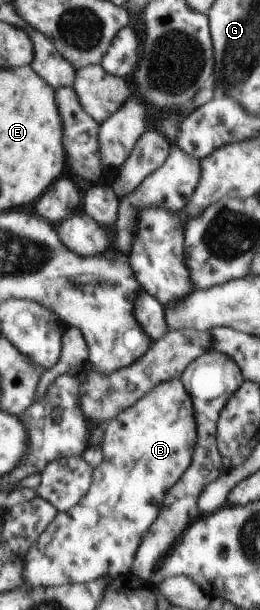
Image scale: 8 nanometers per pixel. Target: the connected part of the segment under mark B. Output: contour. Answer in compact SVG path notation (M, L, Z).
M181 379L167 380L166 382L157 384L152 390L149 390L142 396L138 402L129 406L126 410L120 411L120 414L118 414L116 418L109 420L106 424L106 428L108 429L108 436L104 436L101 444L103 460L102 463L95 468L94 482L91 483L90 490L87 492L82 502L75 504L70 511L58 511L58 516L48 524L48 528L39 536L39 540L35 546L31 547L31 552L28 555L27 564L25 565L25 577L27 578L26 583L28 586L34 586L34 588L40 588L40 586L44 586L44 588L60 587L66 584L80 584L95 581L102 579L106 575L108 575L111 580L126 576L131 570L135 556L138 554L143 535L150 530L152 524L154 524L159 516L160 506L162 506L163 500L165 499L164 492L170 491L171 488L175 486L176 482L180 480L180 476L186 474L187 468L191 466L192 454L198 436L197 424L191 395Z

